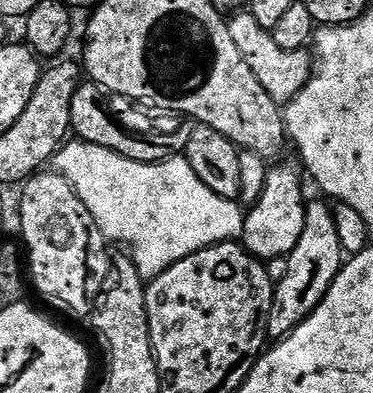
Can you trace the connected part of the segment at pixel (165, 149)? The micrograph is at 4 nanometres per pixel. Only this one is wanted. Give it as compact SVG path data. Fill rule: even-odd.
M91 81L81 82L79 89L74 93L74 101L70 105L71 134L79 142L110 149L126 159L133 159L139 163L161 163L164 159L179 156L186 149L186 141L190 141L193 129L191 122L184 121L181 127L174 128L169 135L156 135L153 139L147 139L144 135L135 135L134 132L119 127L115 117L107 111L103 99L106 99L105 94Z

